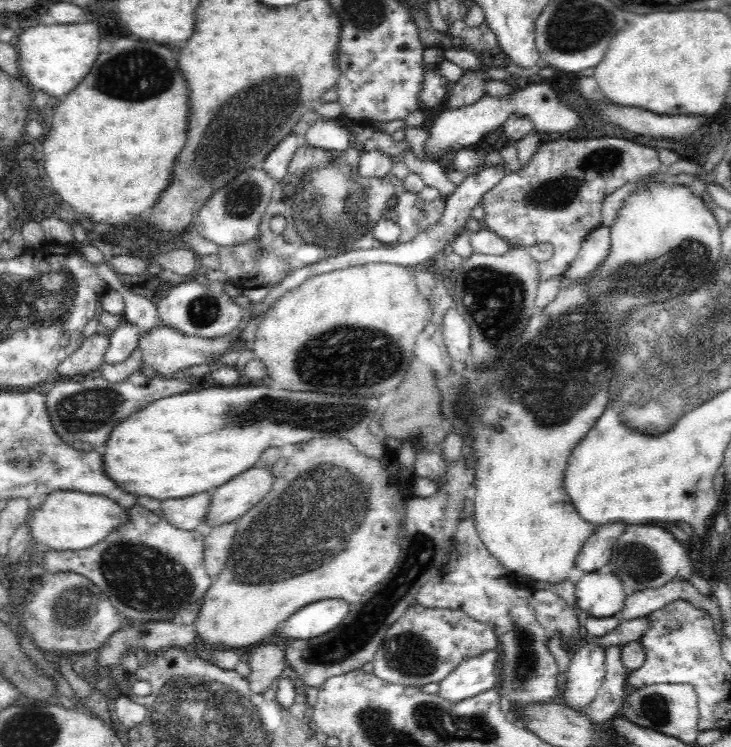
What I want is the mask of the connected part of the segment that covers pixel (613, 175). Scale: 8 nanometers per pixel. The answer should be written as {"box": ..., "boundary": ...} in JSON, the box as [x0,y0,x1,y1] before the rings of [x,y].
{"box":[477,138,661,280],"boundary":[[[623,138],[547,140],[525,166],[504,175],[479,198],[477,204],[484,210],[481,223],[512,247],[552,244],[552,257],[539,263],[540,280],[560,276],[575,258],[584,237],[601,224],[601,204],[606,196],[661,167],[656,148]]]}

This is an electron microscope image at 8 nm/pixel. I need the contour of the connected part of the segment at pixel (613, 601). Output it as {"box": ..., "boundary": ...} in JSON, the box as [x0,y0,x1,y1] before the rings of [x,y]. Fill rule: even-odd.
{"box":[573,571,627,618],"boundary":[[[606,571],[585,573],[573,592],[579,614],[592,618],[610,618],[624,608],[627,594],[617,576]]]}

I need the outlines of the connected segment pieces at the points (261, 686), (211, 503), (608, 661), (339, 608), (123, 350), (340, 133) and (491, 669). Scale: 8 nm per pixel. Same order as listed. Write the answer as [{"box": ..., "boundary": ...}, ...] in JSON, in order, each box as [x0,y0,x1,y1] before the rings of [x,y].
[{"box":[246,646,287,694],"boundary":[[[266,646],[252,652],[248,658],[249,673],[246,680],[253,694],[264,694],[280,680],[282,670],[287,667],[282,652],[276,646]]]},{"box":[202,466,274,528],"boundary":[[[254,466],[252,470],[216,487],[211,492],[202,524],[216,528],[222,524],[237,522],[269,494],[274,482],[269,468]]]},{"box":[586,646,629,726],"boundary":[[[610,646],[605,653],[605,675],[603,683],[598,690],[598,694],[595,696],[594,700],[590,703],[590,706],[586,708],[587,717],[592,726],[607,726],[609,720],[620,712],[624,702],[626,694],[624,693],[624,688],[626,688],[629,671],[622,666],[620,662],[620,649],[622,646]]]},{"box":[278,598,351,638],"boundary":[[[341,598],[322,599],[307,604],[282,624],[278,636],[312,638],[330,632],[350,613],[351,604]]]},{"box":[102,322,142,365],"boundary":[[[130,322],[120,328],[117,332],[108,335],[109,344],[102,364],[116,365],[124,362],[128,356],[138,348],[138,336],[142,331],[138,331]]]},{"box":[304,117,351,152],"boundary":[[[324,117],[305,132],[304,145],[325,152],[342,152],[351,147],[349,139],[349,131],[343,122],[334,123]]]},{"box":[439,648,501,700],"boundary":[[[491,648],[462,659],[452,672],[439,681],[440,696],[446,700],[466,700],[499,685],[496,664],[501,660],[499,648]]]}]

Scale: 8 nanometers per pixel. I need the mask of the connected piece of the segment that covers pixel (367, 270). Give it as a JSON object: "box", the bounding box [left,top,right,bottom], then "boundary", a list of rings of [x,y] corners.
{"box":[249,263,430,397],"boundary":[[[366,263],[362,266],[352,266],[352,268],[340,268],[340,270],[334,270],[328,274],[312,276],[273,302],[260,321],[258,330],[256,330],[256,338],[254,338],[254,349],[249,355],[262,361],[274,386],[283,390],[294,390],[295,392],[312,390],[312,392],[330,395],[380,397],[385,393],[394,392],[404,380],[404,376],[408,372],[408,364],[411,364],[414,359],[412,349],[416,344],[417,337],[430,321],[428,314],[430,314],[430,299],[424,298],[418,292],[415,269],[388,263]]]}

